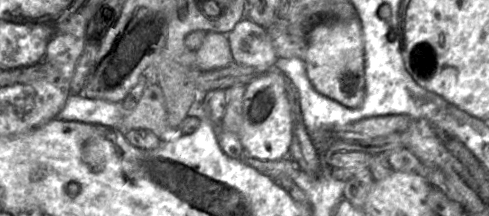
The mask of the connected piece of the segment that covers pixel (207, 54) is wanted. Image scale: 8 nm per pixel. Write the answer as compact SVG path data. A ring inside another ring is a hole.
M208 32L195 53L196 66L202 71L223 68L234 61L227 36L217 32Z

